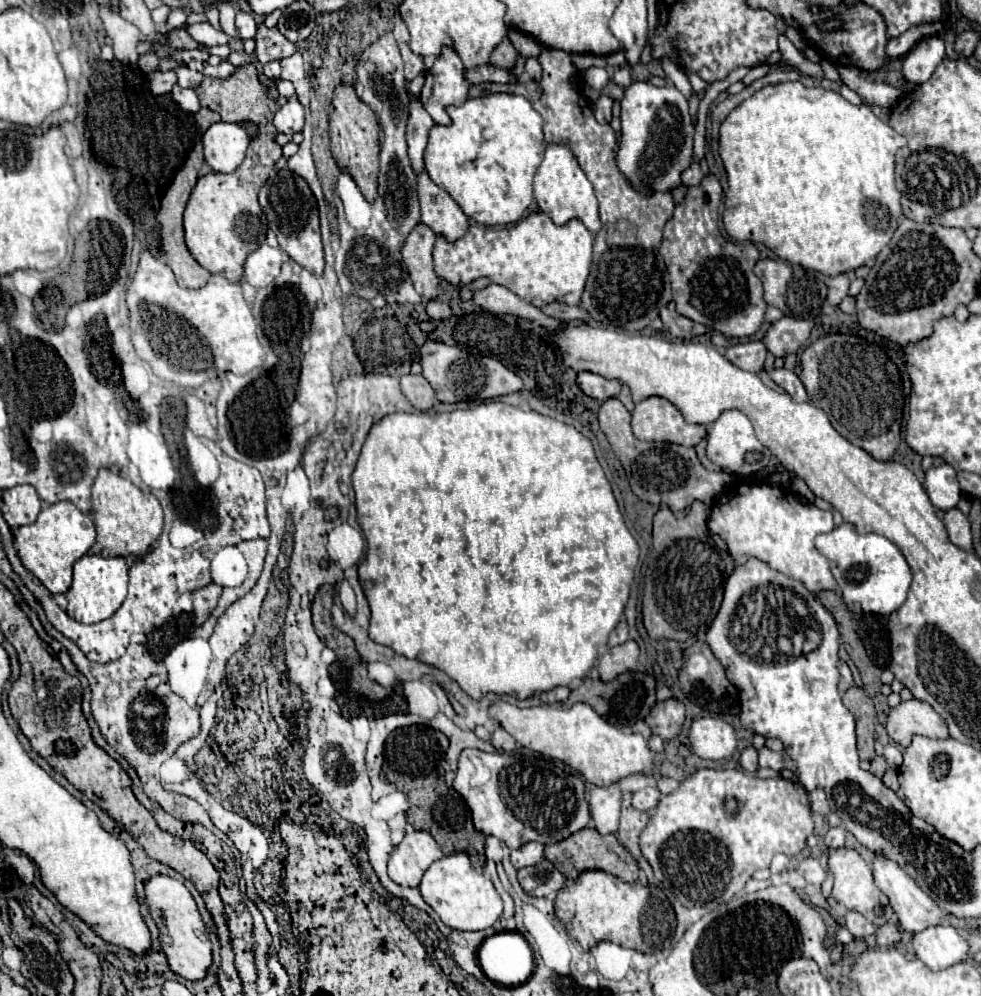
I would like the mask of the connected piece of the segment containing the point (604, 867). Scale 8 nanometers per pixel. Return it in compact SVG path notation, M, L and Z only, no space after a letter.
M584 828L584 830L578 830L576 834L572 834L572 838L566 838L564 842L558 842L556 846L546 846L544 850L544 856L546 860L550 860L556 870L560 870L568 880L576 880L578 874L586 872L586 870L602 870L602 872L608 872L608 874L614 874L618 876L620 880L632 884L632 882L638 882L638 864L636 860L630 856L630 852L618 844L616 836L614 834L608 834L608 836L600 836L596 834L594 828Z

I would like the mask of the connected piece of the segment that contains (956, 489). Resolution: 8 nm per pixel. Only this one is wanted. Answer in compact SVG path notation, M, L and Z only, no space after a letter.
M948 464L942 466L932 466L926 472L926 494L932 500L932 504L942 510L948 512L952 508L958 506L960 502L960 484L956 480L956 470Z

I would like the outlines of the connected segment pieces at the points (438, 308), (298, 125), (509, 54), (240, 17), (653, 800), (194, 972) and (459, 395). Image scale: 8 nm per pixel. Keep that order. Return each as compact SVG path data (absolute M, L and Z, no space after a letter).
M432 300L432 302L428 302L426 312L428 312L428 316L430 316L432 320L448 320L448 318L452 316L450 306L448 306L446 302L440 302L440 300Z
M290 98L274 116L274 126L282 134L294 134L300 132L304 126L304 106L298 102L298 98Z
M504 38L504 42L500 42L500 46L496 46L496 50L492 52L492 58L490 58L490 64L498 66L498 68L512 68L514 62L516 62L516 48L512 46L510 38Z
M238 10L238 12L236 12L236 30L238 30L238 36L240 36L242 40L254 38L254 34L256 34L256 22L254 22L252 14Z
M652 786L642 788L632 794L632 806L640 812L652 812L658 804L658 796L660 796L658 788L652 788Z
M158 874L146 882L144 896L146 896L146 906L150 908L150 914L160 928L160 940L168 940L168 944L160 946L168 958L170 970L186 980L202 980L212 964L212 944L208 940L206 926L200 918L200 912L188 888L170 876Z
M426 342L420 348L420 364L424 368L424 378L436 390L440 402L468 402L468 400L488 400L494 396L504 396L522 390L522 380L512 374L506 366L492 358L480 358L480 362L472 364L464 350L442 344L442 342Z

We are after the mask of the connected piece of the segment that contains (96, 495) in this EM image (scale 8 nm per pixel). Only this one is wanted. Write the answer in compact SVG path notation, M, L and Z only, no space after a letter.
M102 468L92 486L92 518L96 524L96 544L92 554L104 558L144 558L150 550L150 544L162 534L162 508L154 494L138 490L130 480L120 474Z

